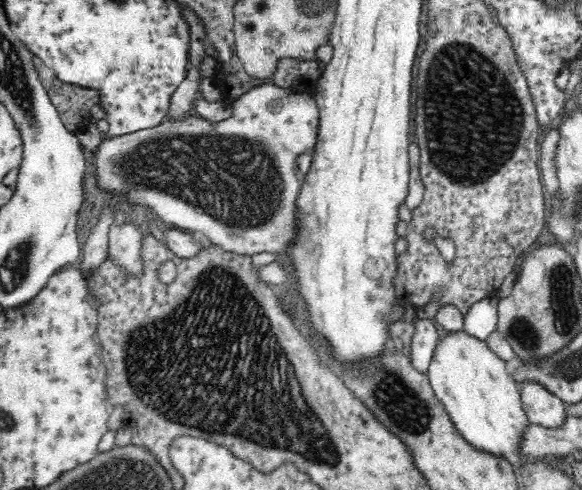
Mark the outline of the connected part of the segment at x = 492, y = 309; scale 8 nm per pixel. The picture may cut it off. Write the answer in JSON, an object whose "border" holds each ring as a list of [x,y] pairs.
{"border":[[[499,297],[483,299],[469,306],[464,315],[464,330],[479,339],[486,337],[496,330],[498,324]]]}

